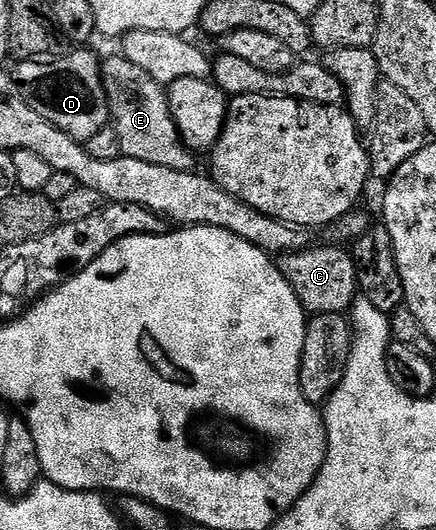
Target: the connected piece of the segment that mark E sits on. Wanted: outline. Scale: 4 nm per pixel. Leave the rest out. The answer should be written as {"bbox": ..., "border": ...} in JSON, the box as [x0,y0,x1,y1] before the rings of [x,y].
{"bbox":[100,53,197,171],"border":[[[116,53],[101,62],[100,76],[106,89],[111,126],[115,127],[122,141],[122,155],[150,161],[150,165],[162,165],[162,169],[191,171],[197,166],[197,156],[182,141],[178,125],[174,125],[167,90],[154,81],[150,73],[138,69],[138,65],[125,59],[123,54]]]}

